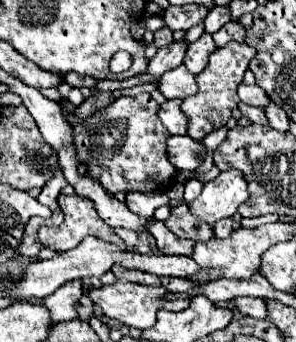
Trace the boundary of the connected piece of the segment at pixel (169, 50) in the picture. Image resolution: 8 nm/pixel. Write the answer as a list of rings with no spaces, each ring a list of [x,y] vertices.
[[[183,41],[181,43],[171,43],[169,47],[157,49],[157,55],[149,59],[149,65],[141,75],[151,75],[157,81],[165,71],[175,69],[177,65],[183,63],[185,51],[187,51],[187,45]]]

